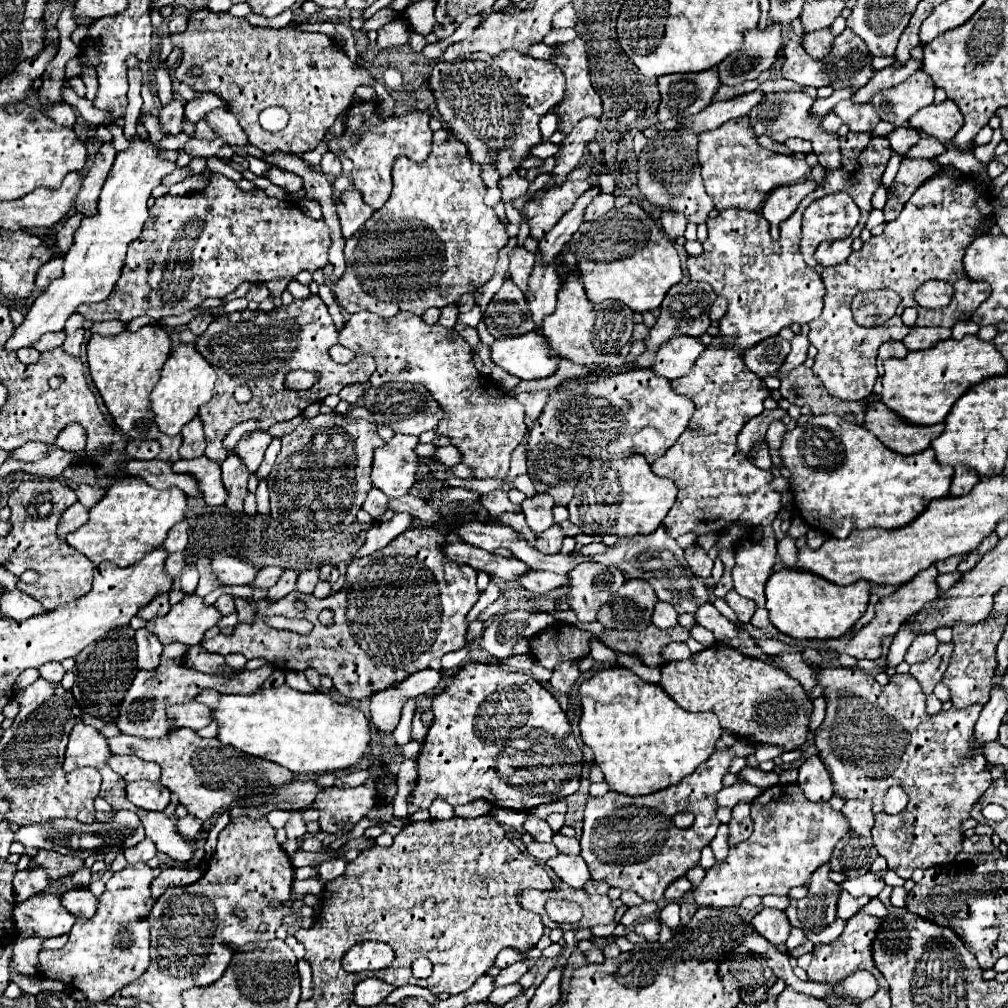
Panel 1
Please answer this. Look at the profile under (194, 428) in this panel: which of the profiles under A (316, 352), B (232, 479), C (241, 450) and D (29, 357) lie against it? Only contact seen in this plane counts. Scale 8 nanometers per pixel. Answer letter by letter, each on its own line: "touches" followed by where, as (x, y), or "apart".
A: touches (203, 432)
B: apart
C: apart
D: apart

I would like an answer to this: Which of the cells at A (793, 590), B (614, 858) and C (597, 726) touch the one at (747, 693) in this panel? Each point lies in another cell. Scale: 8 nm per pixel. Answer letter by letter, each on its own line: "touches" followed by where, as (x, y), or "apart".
A: apart
B: touches (747, 741)
C: touches (688, 710)

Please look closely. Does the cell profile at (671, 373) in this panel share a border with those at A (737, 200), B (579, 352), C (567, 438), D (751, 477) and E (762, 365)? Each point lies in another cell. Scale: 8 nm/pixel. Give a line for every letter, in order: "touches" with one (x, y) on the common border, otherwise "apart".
A: apart
B: apart
C: touches (660, 375)
D: touches (691, 367)
E: apart

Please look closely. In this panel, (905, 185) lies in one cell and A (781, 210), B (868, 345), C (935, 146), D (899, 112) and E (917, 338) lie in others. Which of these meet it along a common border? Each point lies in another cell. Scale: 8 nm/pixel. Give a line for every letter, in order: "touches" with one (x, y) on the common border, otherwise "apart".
A: apart
B: touches (912, 194)
C: touches (917, 157)
D: apart
E: apart

